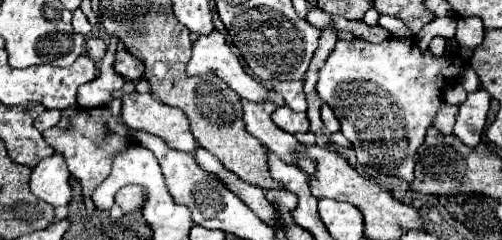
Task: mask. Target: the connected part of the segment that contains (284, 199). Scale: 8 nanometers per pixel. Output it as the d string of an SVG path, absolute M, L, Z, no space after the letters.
M267 190L265 198L275 204L275 206L281 206L283 210L295 210L297 208L297 196L287 192L287 190Z

